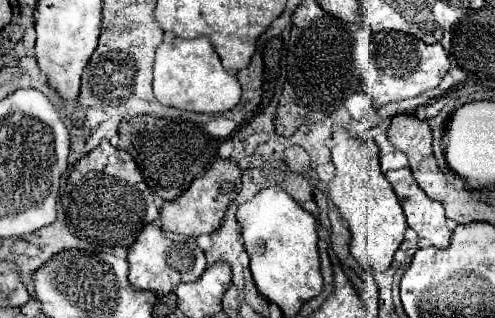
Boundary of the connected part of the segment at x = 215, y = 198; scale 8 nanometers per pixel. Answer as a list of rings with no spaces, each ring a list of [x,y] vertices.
[[[217,158],[215,164],[197,180],[193,180],[193,184],[187,188],[187,192],[183,192],[179,198],[175,200],[165,200],[159,212],[161,218],[161,228],[169,230],[169,232],[177,232],[177,234],[185,234],[185,236],[201,236],[201,234],[211,234],[219,228],[227,206],[235,200],[235,196],[239,194],[239,186],[241,186],[241,170],[233,160],[223,160]]]

